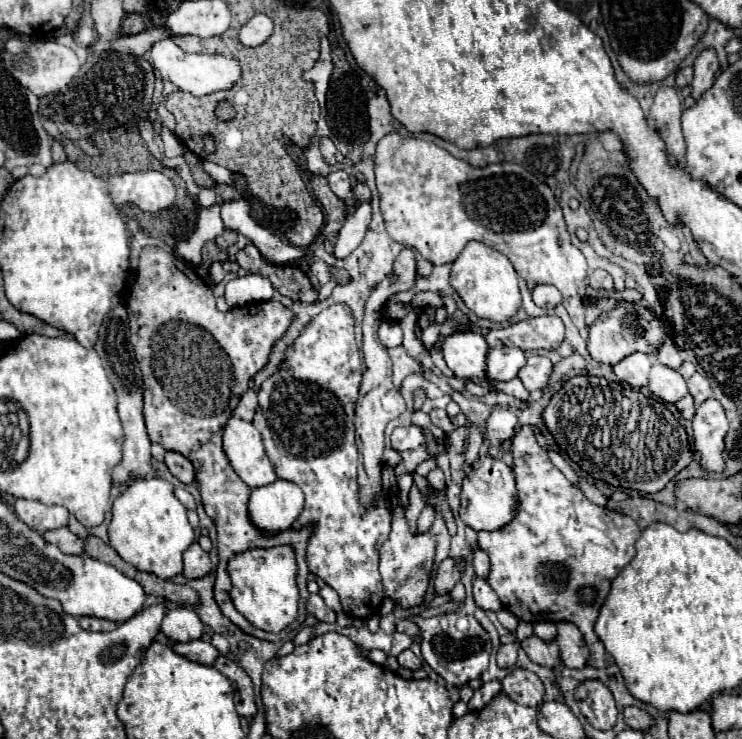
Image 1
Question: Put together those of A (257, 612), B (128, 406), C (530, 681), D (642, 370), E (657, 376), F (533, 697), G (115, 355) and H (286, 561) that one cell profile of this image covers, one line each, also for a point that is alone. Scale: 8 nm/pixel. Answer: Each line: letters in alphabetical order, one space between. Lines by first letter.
A H
B G
C F
D
E

